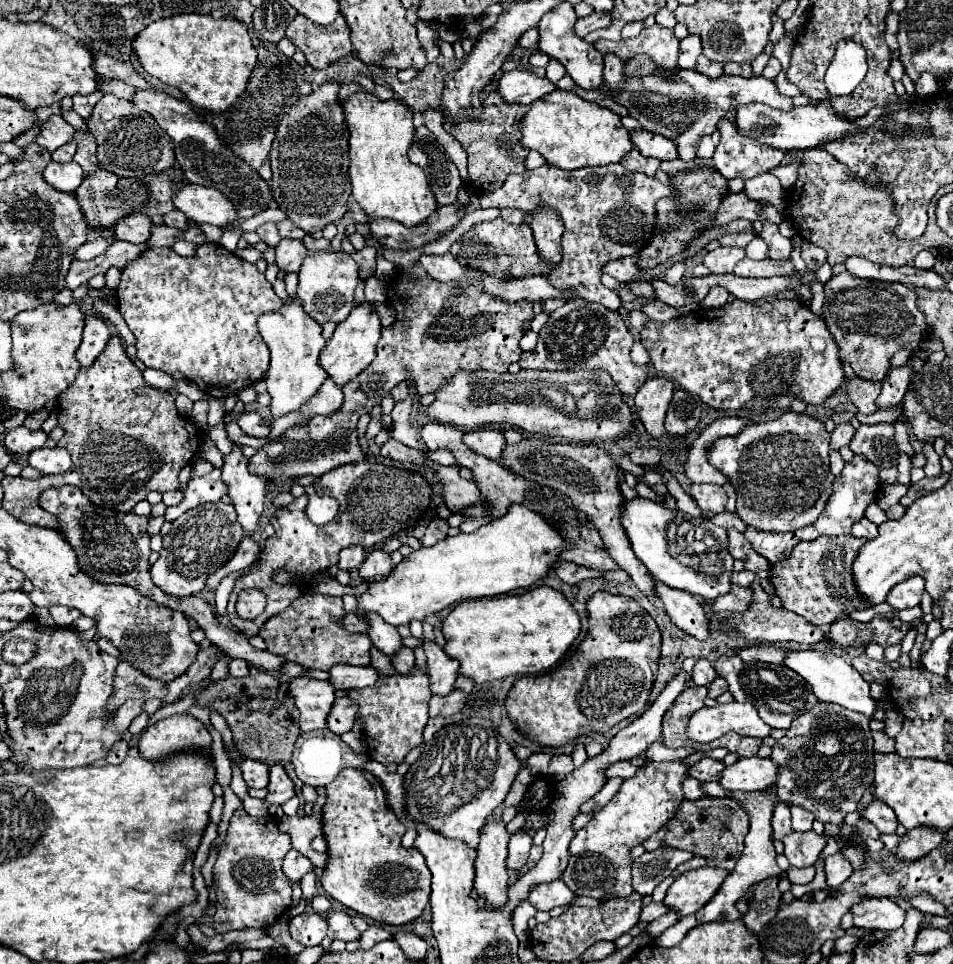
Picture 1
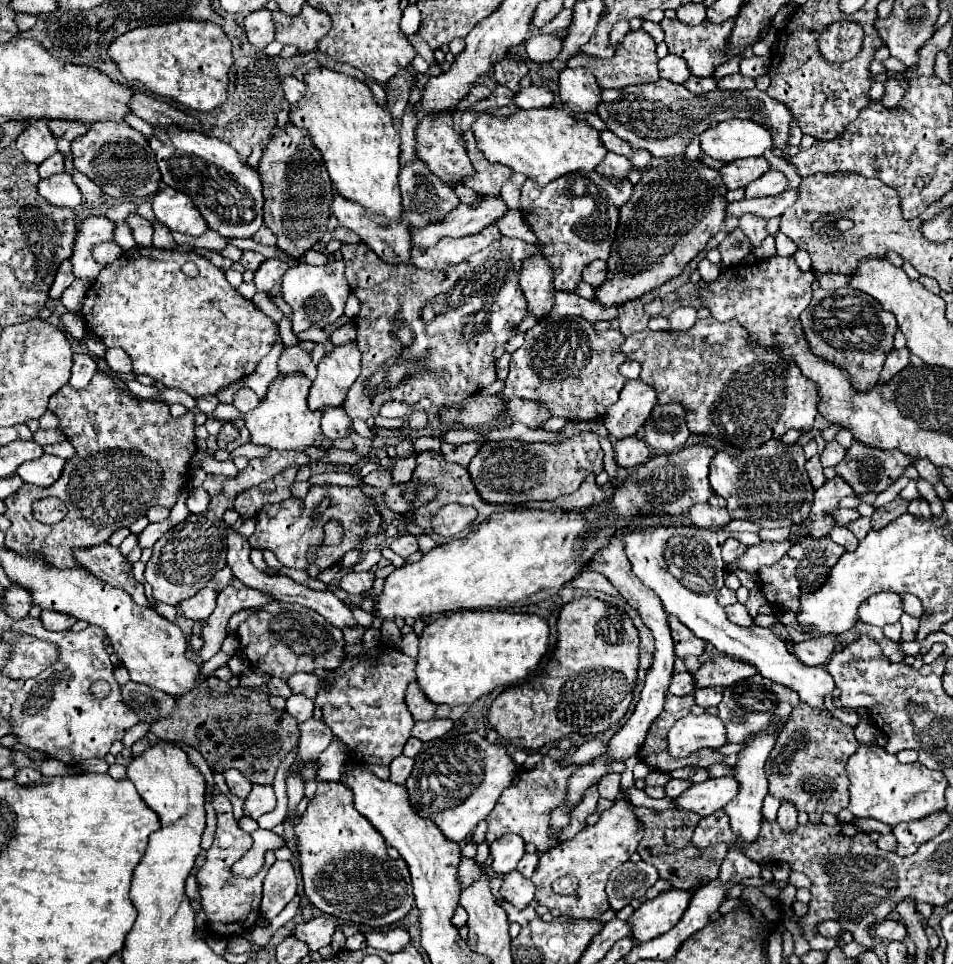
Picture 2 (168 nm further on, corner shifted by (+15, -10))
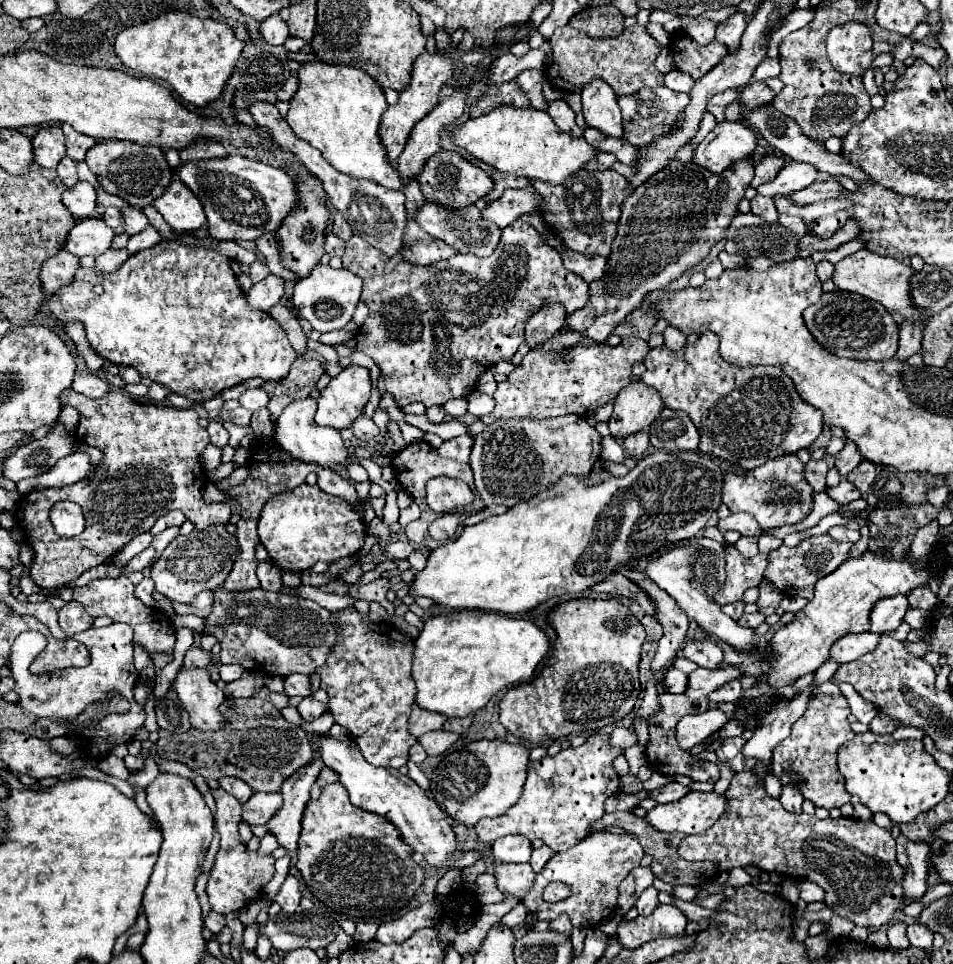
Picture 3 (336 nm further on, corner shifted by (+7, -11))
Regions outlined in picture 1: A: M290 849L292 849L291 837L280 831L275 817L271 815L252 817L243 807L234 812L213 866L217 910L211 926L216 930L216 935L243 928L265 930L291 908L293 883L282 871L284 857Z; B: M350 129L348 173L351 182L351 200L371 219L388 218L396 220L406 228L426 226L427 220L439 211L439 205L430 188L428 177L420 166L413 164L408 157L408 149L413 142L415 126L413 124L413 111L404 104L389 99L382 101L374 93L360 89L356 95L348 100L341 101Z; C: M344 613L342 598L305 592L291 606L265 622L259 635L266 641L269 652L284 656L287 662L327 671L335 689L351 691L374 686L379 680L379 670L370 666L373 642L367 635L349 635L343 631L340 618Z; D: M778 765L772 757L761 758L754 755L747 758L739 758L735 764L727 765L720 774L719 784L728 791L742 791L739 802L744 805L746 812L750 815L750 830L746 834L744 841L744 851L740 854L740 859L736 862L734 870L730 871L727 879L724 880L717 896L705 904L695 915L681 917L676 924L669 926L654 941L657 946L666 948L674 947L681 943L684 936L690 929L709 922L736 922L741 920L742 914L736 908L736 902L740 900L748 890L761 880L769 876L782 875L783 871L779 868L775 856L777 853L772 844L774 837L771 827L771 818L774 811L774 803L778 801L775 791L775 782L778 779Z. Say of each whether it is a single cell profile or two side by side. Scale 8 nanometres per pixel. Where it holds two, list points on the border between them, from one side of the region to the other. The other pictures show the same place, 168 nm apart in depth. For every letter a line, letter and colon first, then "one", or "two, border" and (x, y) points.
A: one
B: one
C: two, border (369, 665), (336, 664), (326, 670)
D: two, border (774, 785), (754, 792), (742, 791)

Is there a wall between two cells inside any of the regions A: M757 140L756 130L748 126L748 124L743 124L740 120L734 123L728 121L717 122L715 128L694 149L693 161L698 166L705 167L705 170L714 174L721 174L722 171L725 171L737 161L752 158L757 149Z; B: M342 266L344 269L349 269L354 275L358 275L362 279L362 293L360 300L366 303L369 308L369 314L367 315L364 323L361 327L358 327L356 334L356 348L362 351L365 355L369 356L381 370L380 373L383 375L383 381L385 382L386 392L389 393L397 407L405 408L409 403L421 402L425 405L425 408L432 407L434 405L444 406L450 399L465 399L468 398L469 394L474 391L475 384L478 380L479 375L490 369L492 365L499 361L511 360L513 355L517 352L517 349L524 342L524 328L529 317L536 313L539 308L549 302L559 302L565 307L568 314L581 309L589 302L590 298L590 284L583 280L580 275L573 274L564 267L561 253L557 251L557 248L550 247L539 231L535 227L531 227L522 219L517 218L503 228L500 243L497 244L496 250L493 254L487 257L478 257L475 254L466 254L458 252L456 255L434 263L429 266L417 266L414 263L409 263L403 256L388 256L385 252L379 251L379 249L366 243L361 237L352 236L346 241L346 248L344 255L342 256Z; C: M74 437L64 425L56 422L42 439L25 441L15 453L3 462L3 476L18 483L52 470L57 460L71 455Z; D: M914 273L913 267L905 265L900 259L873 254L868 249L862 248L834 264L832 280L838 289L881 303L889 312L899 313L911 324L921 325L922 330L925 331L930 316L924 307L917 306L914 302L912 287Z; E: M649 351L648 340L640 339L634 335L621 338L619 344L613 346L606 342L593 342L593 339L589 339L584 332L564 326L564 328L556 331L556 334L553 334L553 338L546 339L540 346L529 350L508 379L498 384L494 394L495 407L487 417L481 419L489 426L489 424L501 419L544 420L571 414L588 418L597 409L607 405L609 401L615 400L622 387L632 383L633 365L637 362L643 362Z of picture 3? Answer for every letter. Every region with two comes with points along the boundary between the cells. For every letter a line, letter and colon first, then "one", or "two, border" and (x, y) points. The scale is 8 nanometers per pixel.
A: one
B: one
C: one
D: one
E: one

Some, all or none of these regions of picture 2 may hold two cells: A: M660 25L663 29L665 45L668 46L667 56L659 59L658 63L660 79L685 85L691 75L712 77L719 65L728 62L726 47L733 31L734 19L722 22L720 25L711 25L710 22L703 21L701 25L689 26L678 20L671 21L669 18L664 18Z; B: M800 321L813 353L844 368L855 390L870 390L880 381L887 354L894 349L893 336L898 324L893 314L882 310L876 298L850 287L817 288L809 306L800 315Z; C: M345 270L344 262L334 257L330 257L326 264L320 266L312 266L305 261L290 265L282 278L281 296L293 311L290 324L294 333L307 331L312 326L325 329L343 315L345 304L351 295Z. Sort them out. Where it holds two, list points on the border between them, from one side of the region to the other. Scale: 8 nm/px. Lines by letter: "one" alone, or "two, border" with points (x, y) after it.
A: two, border (668, 53), (679, 55), (692, 74)
B: one
C: one

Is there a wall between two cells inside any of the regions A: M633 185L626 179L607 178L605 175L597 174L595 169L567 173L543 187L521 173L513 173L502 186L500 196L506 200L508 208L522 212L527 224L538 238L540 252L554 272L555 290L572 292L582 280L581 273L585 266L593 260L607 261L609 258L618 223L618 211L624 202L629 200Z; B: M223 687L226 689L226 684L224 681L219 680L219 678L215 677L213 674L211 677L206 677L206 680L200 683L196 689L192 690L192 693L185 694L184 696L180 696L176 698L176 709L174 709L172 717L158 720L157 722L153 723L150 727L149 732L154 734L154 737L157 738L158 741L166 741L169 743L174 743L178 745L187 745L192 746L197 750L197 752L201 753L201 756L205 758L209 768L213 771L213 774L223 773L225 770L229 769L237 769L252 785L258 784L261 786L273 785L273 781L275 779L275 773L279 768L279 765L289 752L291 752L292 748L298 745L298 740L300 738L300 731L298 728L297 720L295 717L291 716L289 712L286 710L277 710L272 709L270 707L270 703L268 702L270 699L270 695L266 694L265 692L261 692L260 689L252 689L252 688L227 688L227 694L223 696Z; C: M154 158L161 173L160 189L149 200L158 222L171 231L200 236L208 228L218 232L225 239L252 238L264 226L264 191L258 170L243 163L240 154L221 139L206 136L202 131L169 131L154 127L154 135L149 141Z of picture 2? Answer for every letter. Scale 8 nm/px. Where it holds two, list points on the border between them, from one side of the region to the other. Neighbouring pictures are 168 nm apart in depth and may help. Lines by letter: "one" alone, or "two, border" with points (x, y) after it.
A: two, border (527, 179), (520, 189), (520, 209)
B: one
C: two, border (163, 185), (169, 185), (185, 193), (208, 227)

